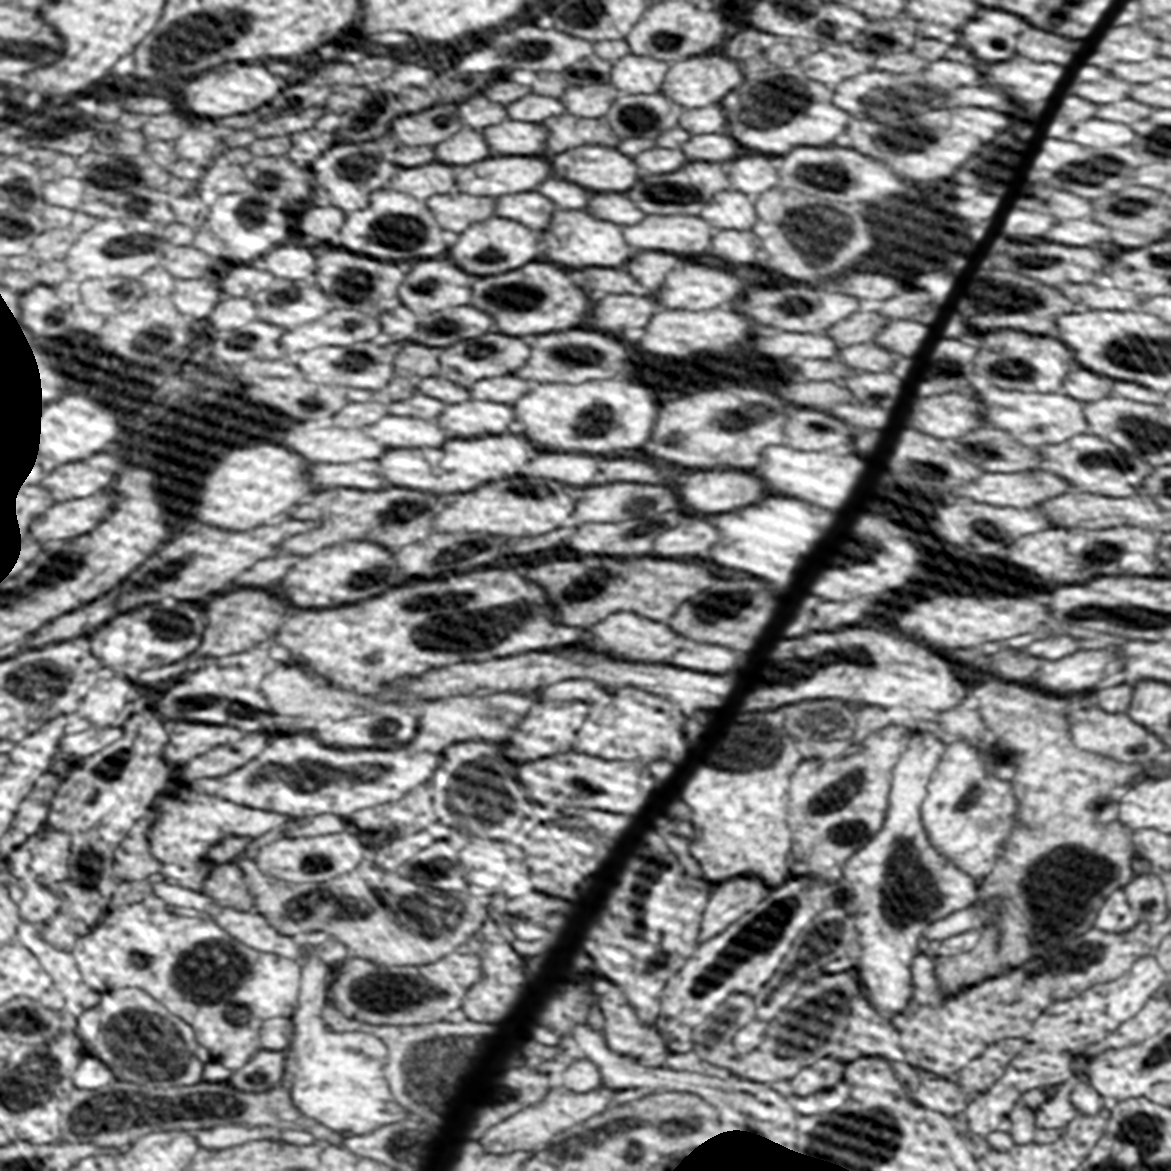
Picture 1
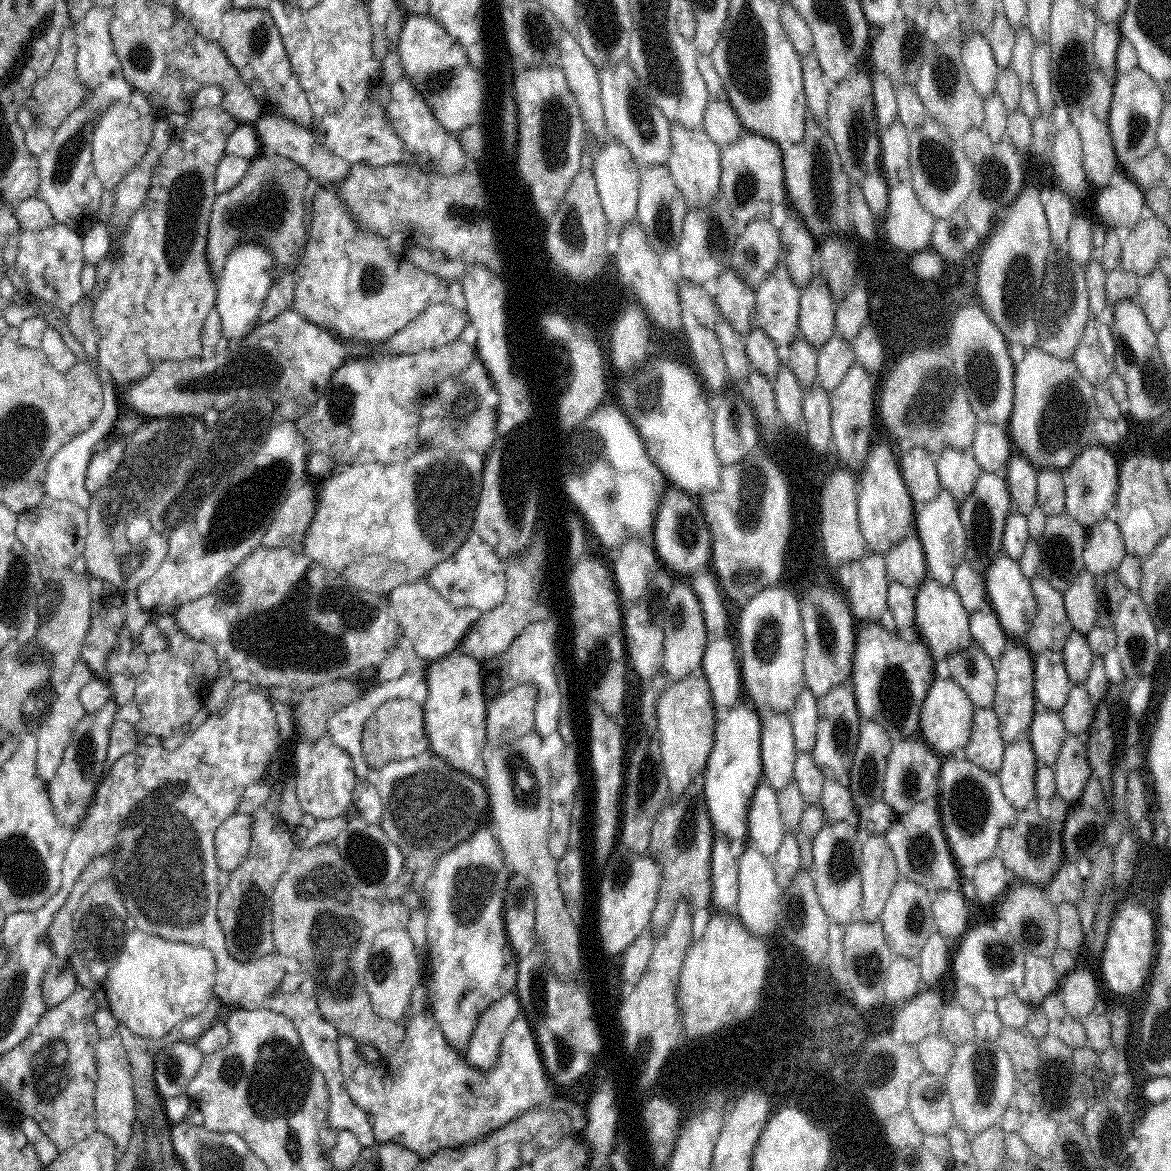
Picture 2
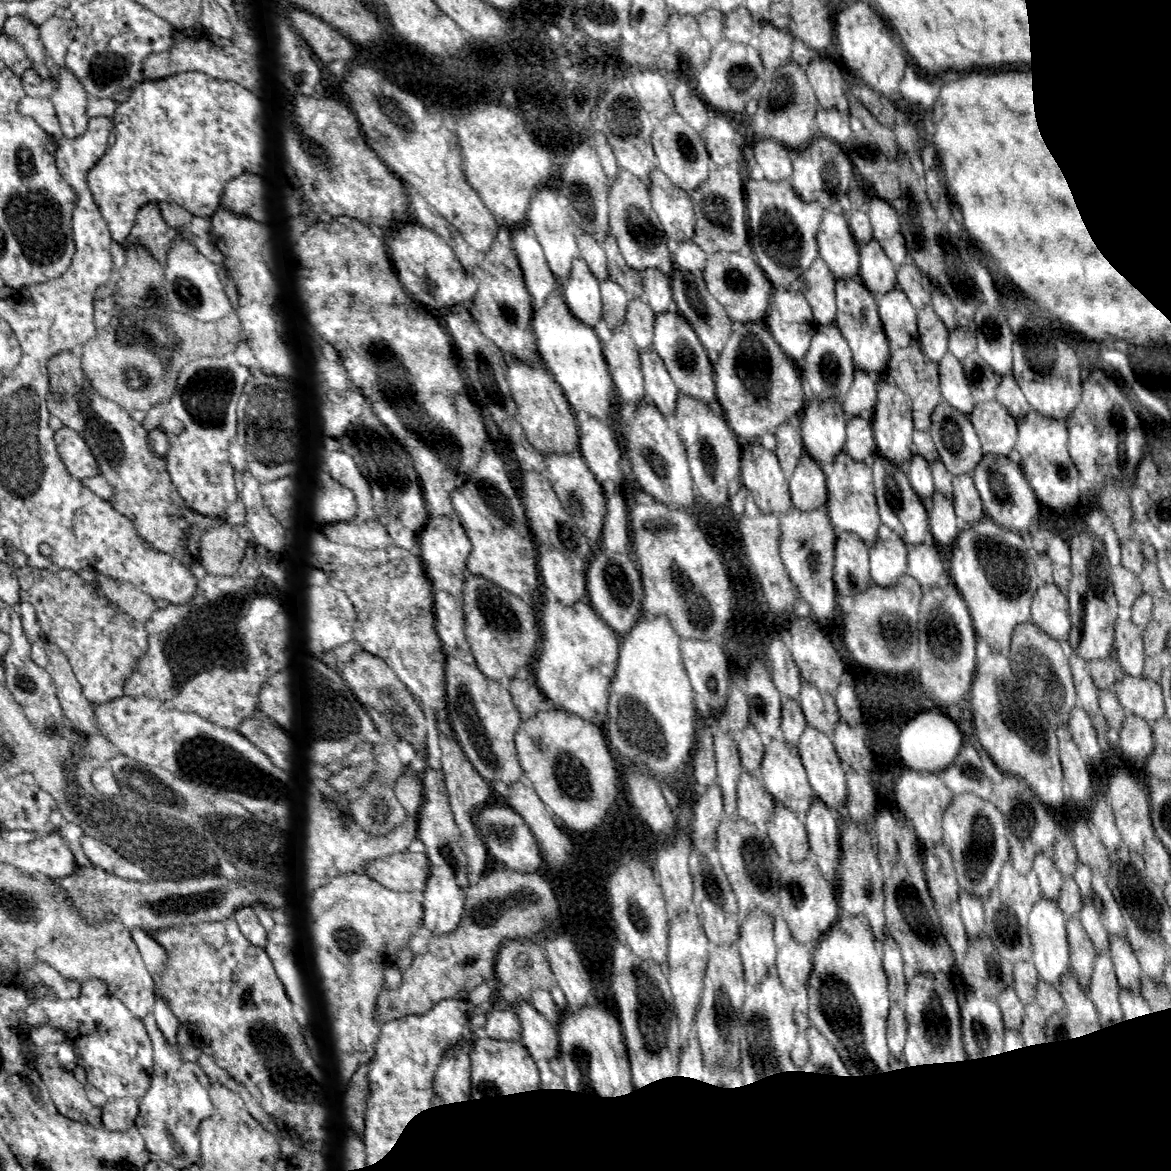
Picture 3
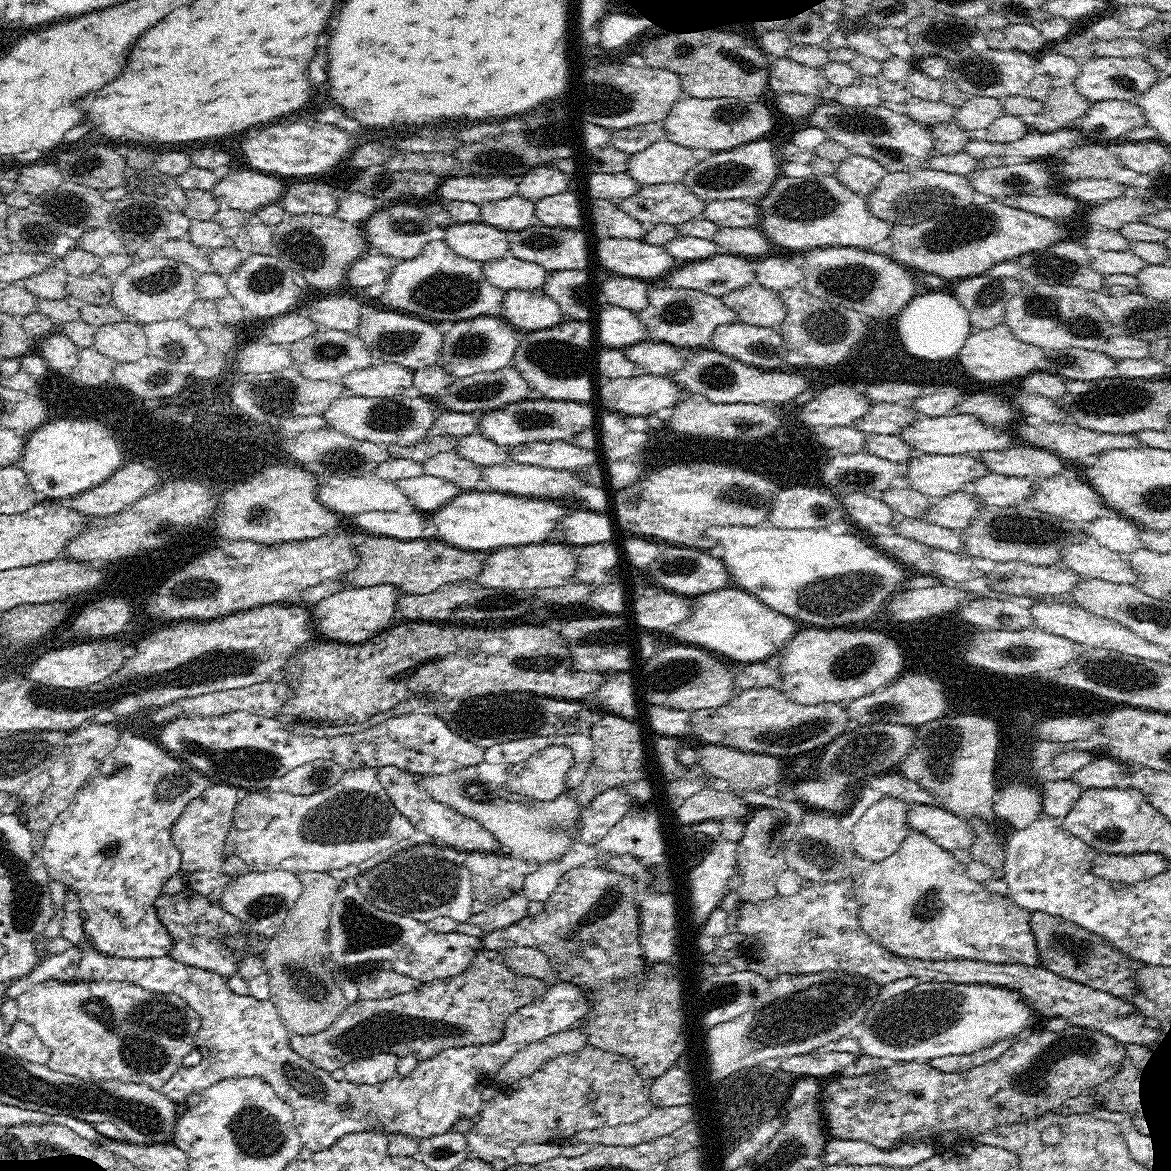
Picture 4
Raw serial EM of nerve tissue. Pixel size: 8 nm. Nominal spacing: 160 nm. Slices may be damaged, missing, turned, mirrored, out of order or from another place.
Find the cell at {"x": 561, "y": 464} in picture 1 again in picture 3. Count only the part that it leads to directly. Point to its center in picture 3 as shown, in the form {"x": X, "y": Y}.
{"x": 596, "y": 444}

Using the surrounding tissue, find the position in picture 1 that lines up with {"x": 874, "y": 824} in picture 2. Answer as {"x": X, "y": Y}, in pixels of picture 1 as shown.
{"x": 404, "y": 329}

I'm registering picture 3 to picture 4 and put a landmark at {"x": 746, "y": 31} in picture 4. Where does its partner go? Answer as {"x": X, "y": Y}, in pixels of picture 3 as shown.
{"x": 1143, "y": 467}

